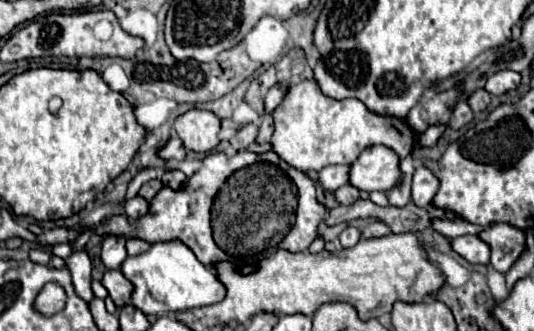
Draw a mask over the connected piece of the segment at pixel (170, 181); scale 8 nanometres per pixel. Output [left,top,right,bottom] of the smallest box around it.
[161,169,187,191]

